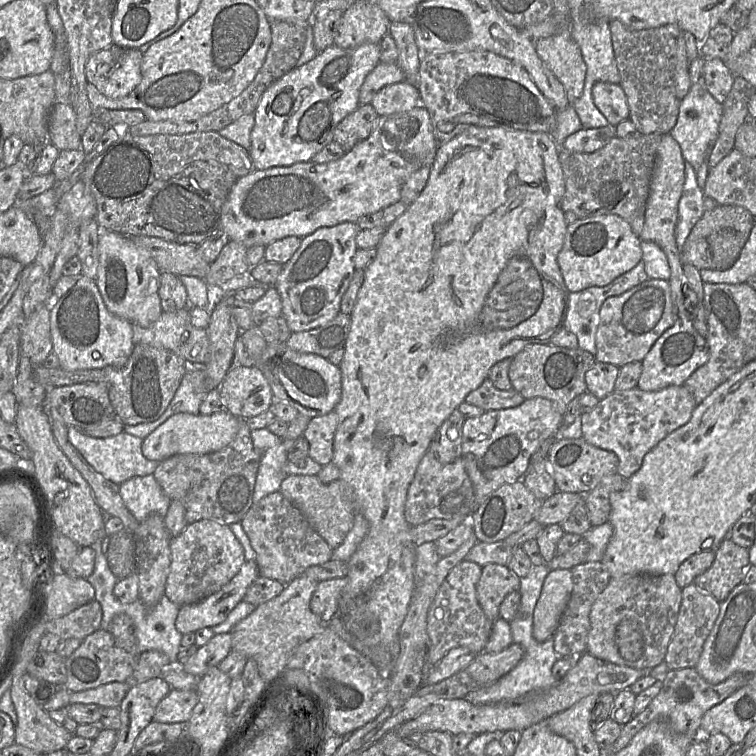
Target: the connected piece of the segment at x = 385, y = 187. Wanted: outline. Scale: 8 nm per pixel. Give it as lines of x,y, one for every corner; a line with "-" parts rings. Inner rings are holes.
422,104
404,113
379,116
372,133
338,160
326,163
306,161
264,170
255,169
238,178
222,206
221,229
229,240
249,248
254,245
267,246
287,236
302,238
318,228
342,222
356,223
360,217
400,201
404,181
419,168
431,165
438,147
431,115

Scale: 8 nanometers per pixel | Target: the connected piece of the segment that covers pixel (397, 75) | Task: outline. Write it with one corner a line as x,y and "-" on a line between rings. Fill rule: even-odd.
379,62
366,76
359,94
359,103
370,104
375,94
383,87
405,80
398,63

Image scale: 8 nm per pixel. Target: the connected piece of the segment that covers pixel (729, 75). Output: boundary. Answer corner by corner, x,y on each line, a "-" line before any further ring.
719,58
704,59
705,87
712,97
723,104
732,88
734,74

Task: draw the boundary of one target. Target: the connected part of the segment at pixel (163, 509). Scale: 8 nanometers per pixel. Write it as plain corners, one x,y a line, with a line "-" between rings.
153,475
132,477
121,483
119,488
125,506
139,522
151,514
164,517
172,501

